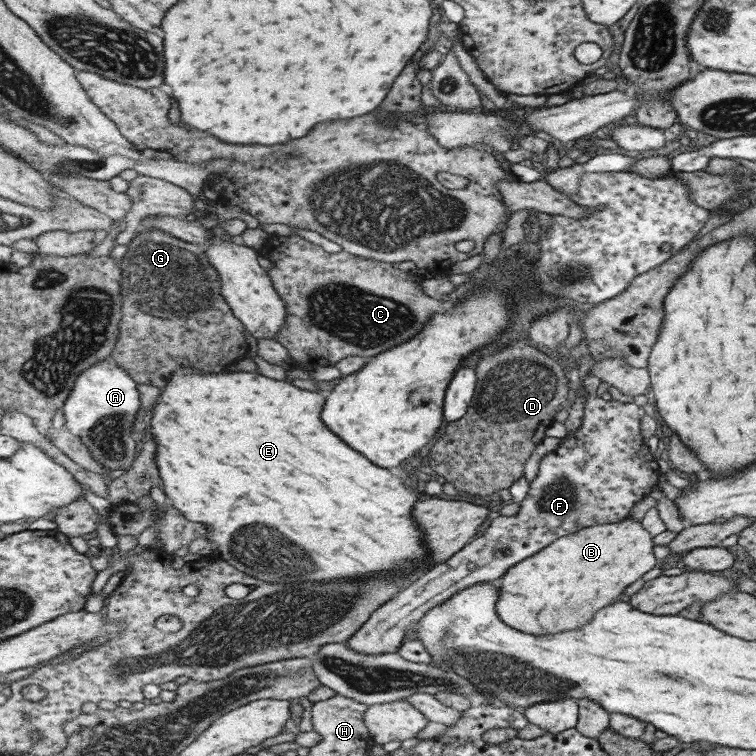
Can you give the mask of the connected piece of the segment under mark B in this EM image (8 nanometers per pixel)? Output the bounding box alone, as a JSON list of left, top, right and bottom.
[497,519,657,636]

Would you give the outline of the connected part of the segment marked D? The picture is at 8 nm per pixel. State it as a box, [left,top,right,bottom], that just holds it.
[427,341,569,498]

